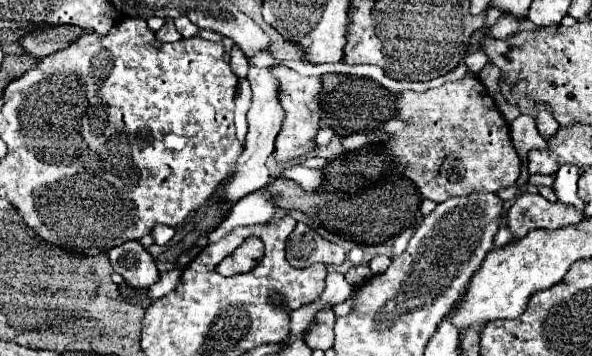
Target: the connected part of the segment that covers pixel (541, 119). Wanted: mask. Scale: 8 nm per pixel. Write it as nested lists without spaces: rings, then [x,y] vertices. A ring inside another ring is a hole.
[[[542,107],[538,111],[536,127],[538,127],[538,131],[540,131],[540,135],[544,139],[552,139],[552,135],[556,135],[556,131],[558,131],[558,123],[552,119],[552,113],[546,107]]]

